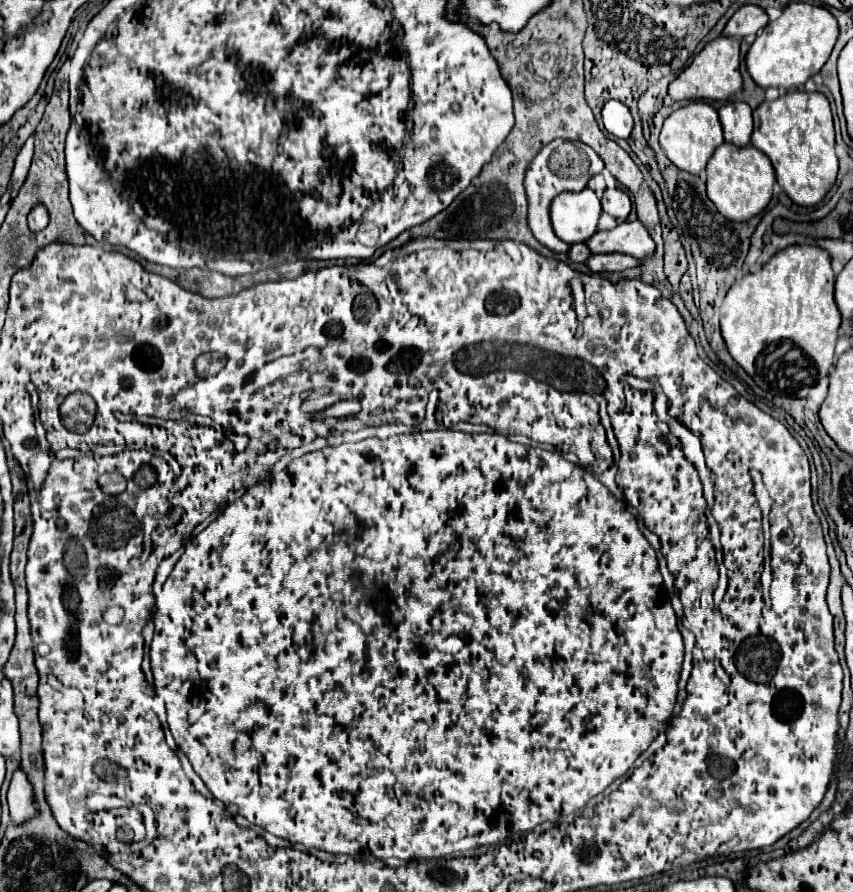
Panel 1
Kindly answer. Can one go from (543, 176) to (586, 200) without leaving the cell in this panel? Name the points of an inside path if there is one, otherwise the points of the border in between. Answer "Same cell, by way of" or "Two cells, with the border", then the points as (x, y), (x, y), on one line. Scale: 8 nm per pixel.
Two cells, with the border (569, 245), (560, 240), (552, 228), (550, 204), (562, 192), (581, 192), (587, 187)

